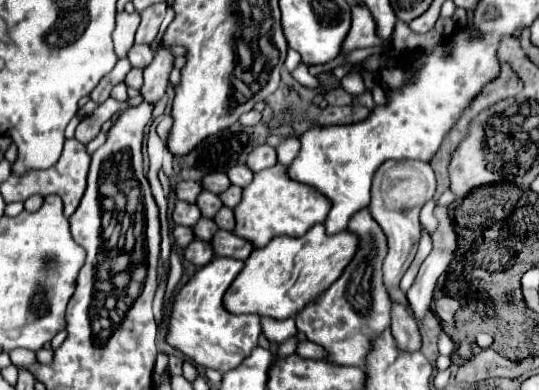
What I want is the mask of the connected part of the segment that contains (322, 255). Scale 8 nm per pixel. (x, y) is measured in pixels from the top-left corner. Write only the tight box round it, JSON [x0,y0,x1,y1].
[226,225,358,319]

